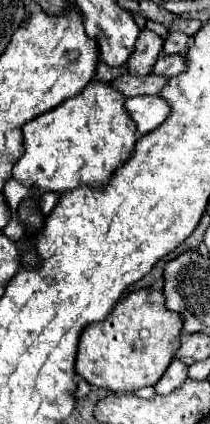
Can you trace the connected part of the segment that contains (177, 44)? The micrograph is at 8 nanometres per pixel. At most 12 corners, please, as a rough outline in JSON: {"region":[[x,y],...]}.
{"region":[[169,33],[163,51],[167,55],[185,53],[189,37]]}

